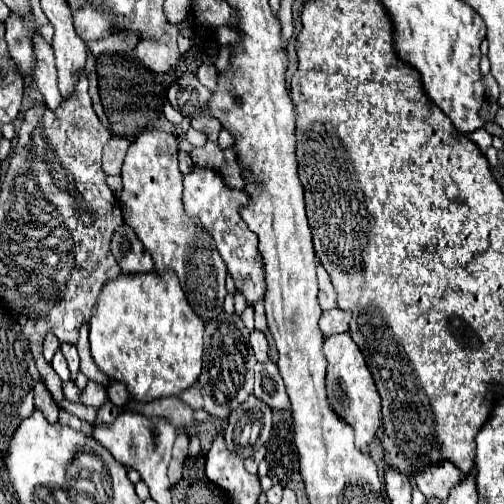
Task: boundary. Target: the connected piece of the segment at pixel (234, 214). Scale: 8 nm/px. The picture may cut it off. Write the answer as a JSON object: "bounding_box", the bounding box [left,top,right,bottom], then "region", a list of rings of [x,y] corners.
{"bounding_box":[184,166,266,302],"region":[[[194,166],[190,174],[184,176],[184,208],[190,218],[196,218],[196,222],[210,232],[210,236],[216,242],[216,248],[222,256],[222,260],[228,266],[230,276],[236,282],[236,290],[250,302],[264,300],[266,284],[264,284],[264,262],[258,252],[258,238],[252,230],[248,230],[246,222],[240,218],[240,210],[250,202],[248,194],[244,190],[230,188],[222,174],[214,168],[202,168]]]}

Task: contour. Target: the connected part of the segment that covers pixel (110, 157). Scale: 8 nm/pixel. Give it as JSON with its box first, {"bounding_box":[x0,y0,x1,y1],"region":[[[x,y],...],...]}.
{"bounding_box":[102,136,130,174],"region":[[[112,136],[106,142],[104,156],[102,156],[102,168],[106,174],[120,174],[128,146],[130,146],[130,140],[124,136]]]}

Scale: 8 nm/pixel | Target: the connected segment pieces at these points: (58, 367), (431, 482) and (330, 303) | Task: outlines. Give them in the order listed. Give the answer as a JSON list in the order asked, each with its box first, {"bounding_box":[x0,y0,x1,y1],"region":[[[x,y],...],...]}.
[{"bounding_box":[52,350,70,382],"region":[[[58,350],[58,352],[54,354],[54,358],[52,358],[52,366],[54,366],[56,374],[58,374],[64,382],[70,380],[70,374],[68,374],[68,362],[66,362],[66,358],[64,358],[64,354],[62,354],[60,350]]]},{"bounding_box":[416,462,462,502],"region":[[[440,462],[416,474],[416,486],[426,496],[426,500],[436,498],[440,502],[448,500],[452,486],[456,486],[456,482],[460,480],[462,480],[460,470],[452,462]]]},{"bounding_box":[316,262,336,310],"region":[[[318,262],[316,268],[318,268],[318,286],[320,286],[318,304],[322,306],[322,310],[332,310],[332,308],[336,308],[336,290],[334,290],[324,266],[320,266],[320,262]]]}]

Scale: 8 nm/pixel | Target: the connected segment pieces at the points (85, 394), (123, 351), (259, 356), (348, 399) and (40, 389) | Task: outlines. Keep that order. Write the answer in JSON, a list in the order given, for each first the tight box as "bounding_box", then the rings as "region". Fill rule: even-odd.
[{"bounding_box":[80,380,108,408],"region":[[[88,380],[86,388],[82,390],[82,396],[80,396],[80,402],[82,404],[90,404],[90,406],[96,406],[100,408],[104,402],[108,400],[108,394],[106,394],[106,388],[94,380]]]},{"bounding_box":[90,274,204,402],"region":[[[120,274],[116,280],[108,282],[90,318],[90,350],[96,366],[118,382],[124,382],[128,394],[142,402],[152,402],[156,398],[180,396],[188,386],[192,386],[202,370],[202,350],[204,350],[204,322],[194,314],[188,304],[180,280],[176,274]]]},{"bounding_box":[250,330,268,362],"region":[[[254,330],[250,334],[250,344],[252,344],[252,350],[254,350],[254,356],[258,362],[266,362],[268,360],[268,340],[264,336],[264,332],[260,330]]]},{"bounding_box":[324,332,382,450],"region":[[[350,332],[334,334],[324,338],[324,356],[328,360],[326,370],[326,392],[328,392],[328,404],[330,408],[356,432],[356,446],[360,450],[366,450],[368,444],[378,436],[382,410],[380,410],[380,394],[376,392],[374,378],[366,366],[366,360],[352,340]]]},{"bounding_box":[34,380,60,422],"region":[[[38,380],[36,386],[34,386],[34,404],[36,404],[38,410],[44,412],[48,422],[58,422],[58,410],[60,408],[54,402],[52,394],[48,394],[48,388],[46,388],[46,384],[42,380]]]}]

